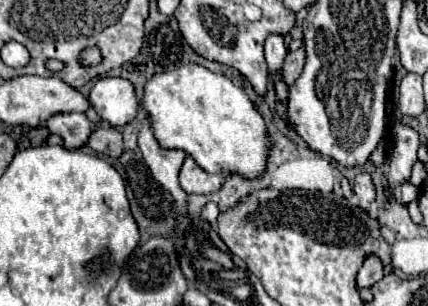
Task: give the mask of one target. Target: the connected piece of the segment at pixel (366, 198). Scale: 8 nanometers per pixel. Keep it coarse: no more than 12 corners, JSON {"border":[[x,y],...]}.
{"border":[[362,172],[354,180],[358,206],[368,212],[376,198],[370,174]]}

